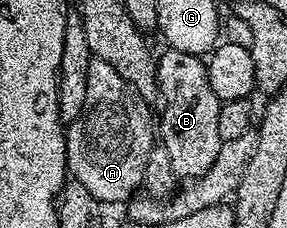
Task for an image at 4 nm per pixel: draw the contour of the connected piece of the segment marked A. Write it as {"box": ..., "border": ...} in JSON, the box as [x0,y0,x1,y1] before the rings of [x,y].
{"box":[64,59,156,206],"border":[[[91,59],[88,66],[88,95],[84,102],[84,110],[64,132],[64,168],[69,175],[70,172],[74,175],[71,176],[73,183],[84,186],[84,190],[88,190],[88,194],[92,194],[92,198],[96,198],[99,204],[103,206],[109,206],[109,204],[125,205],[142,188],[142,179],[148,166],[148,154],[152,154],[152,150],[156,147],[156,120],[155,117],[154,120],[150,117],[150,108],[151,105],[143,100],[128,82],[124,82],[124,78],[120,78],[120,74],[116,70],[112,70],[112,66],[108,66],[108,62]]]}

